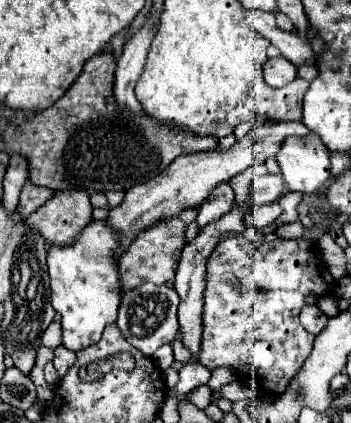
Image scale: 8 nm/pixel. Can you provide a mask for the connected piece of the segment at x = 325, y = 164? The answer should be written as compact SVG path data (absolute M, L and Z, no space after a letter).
M313 132L306 137L286 137L277 153L277 163L287 189L303 195L319 191L331 177L329 151Z

